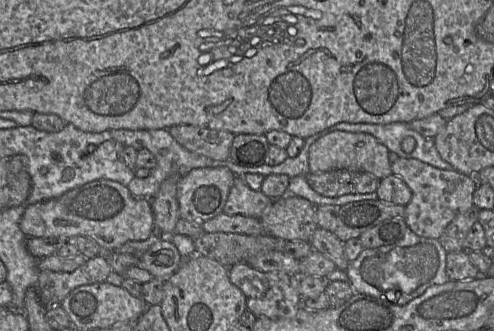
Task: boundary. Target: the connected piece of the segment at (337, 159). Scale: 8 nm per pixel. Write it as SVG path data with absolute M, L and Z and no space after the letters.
M333 131L325 134L311 145L308 158L310 173L348 170L370 173L380 180L392 174L390 151L367 133Z

